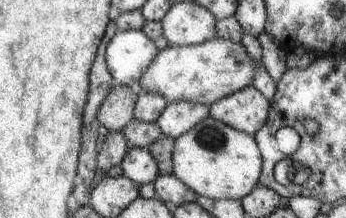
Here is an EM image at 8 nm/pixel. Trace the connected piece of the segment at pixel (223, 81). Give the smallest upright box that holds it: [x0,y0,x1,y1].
[133,37,257,106]

